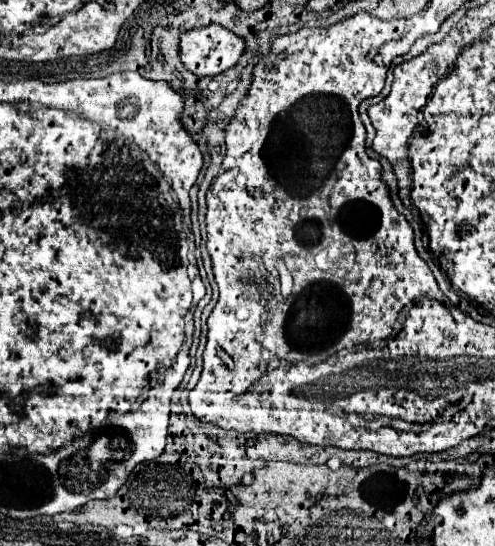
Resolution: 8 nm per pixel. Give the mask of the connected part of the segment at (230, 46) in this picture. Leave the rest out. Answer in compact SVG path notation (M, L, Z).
M220 25L196 27L180 35L180 61L198 77L214 77L234 67L244 51L244 41Z

